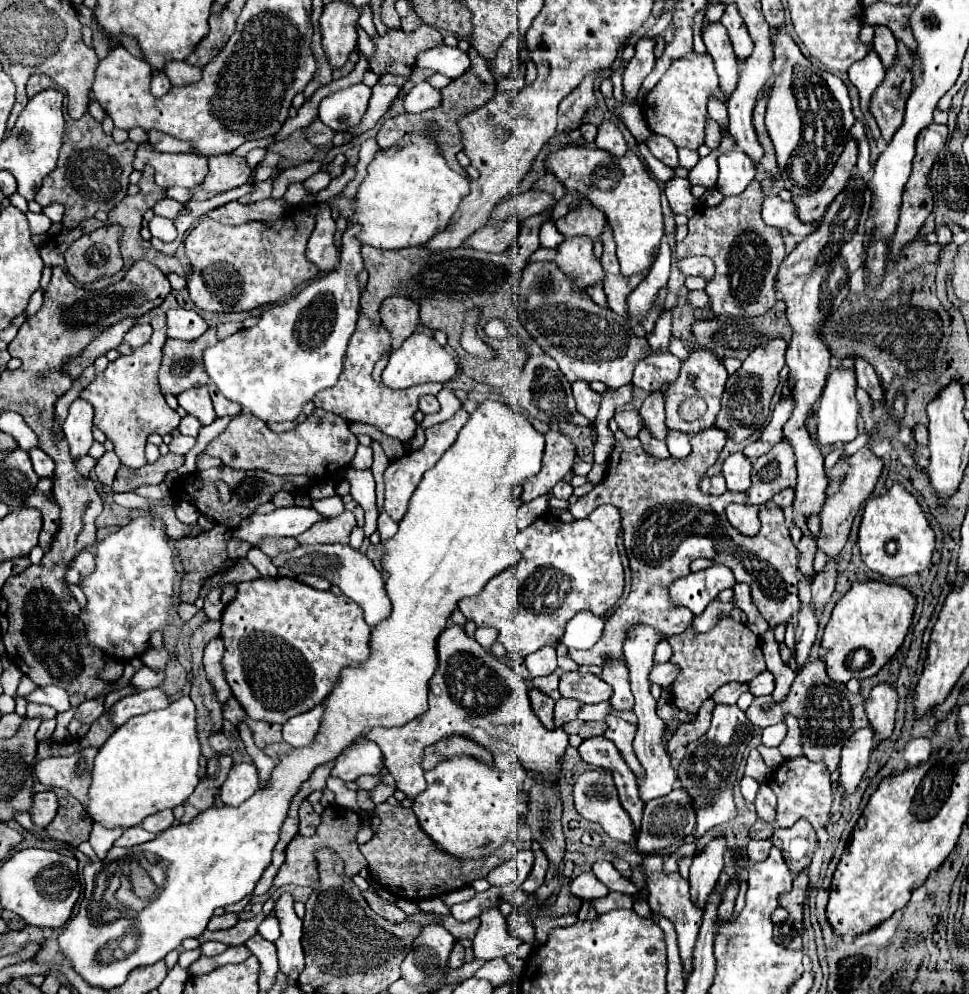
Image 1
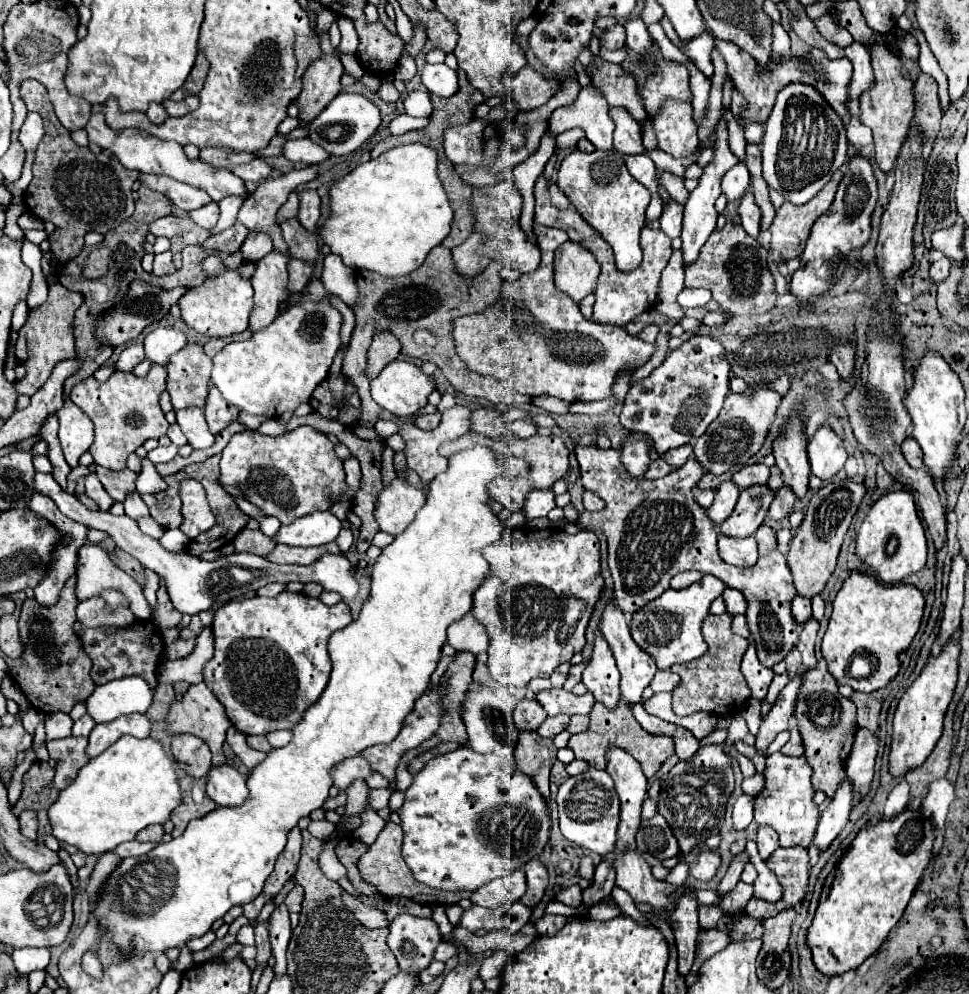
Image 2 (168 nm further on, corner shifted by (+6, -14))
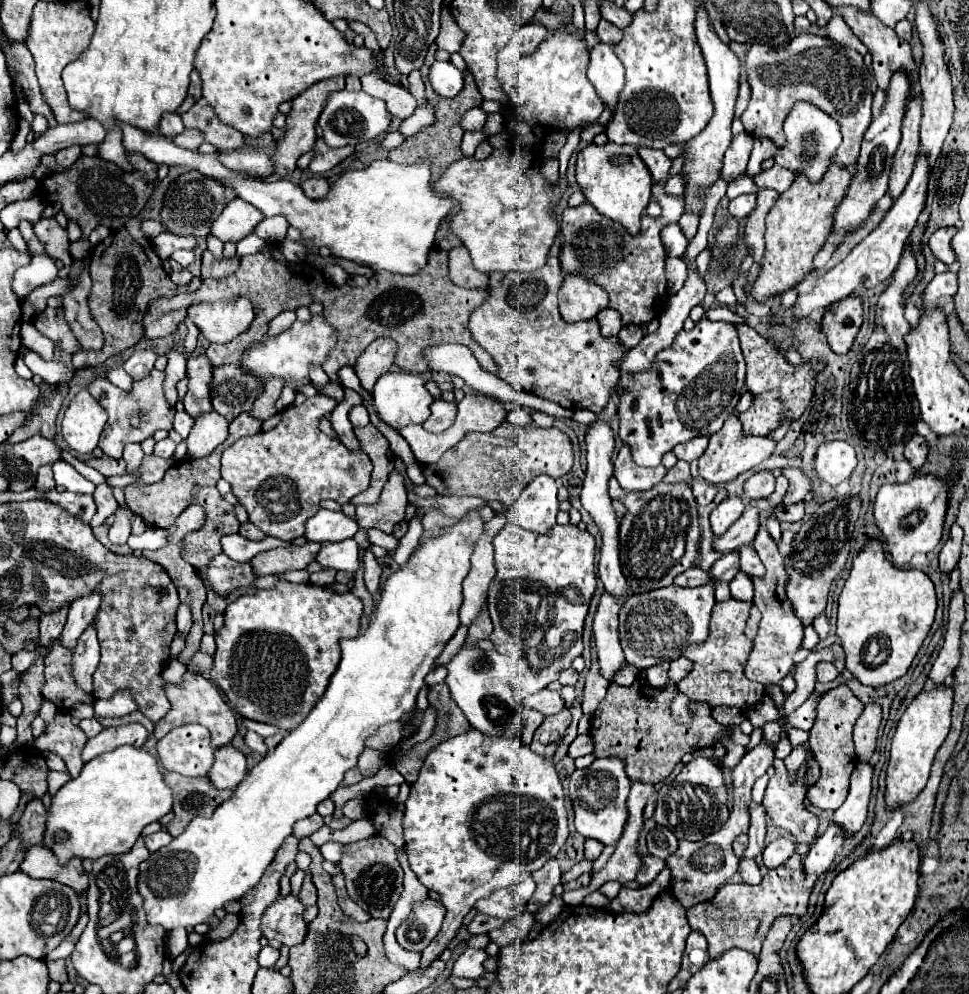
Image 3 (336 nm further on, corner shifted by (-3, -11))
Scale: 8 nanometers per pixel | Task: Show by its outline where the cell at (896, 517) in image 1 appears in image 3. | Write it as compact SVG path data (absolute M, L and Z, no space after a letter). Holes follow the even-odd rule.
M936 474L914 476L904 484L884 484L874 502L876 524L884 534L890 558L894 566L906 566L918 552L930 552L938 546L944 530L944 518L950 498L950 480L938 478Z

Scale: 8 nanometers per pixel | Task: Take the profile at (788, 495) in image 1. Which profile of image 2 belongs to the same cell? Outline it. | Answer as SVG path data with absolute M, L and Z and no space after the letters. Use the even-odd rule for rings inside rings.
M783 485L783 487L779 489L775 501L773 501L771 507L769 507L769 517L775 519L775 521L789 517L791 511L793 511L793 503L795 503L795 495L791 493L789 487Z

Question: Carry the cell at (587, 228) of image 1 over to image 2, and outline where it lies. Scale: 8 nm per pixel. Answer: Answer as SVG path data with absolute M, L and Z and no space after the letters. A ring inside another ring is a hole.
M567 241L555 251L555 285L573 301L579 303L585 295L595 291L597 275L599 263L595 257L591 257L587 247Z

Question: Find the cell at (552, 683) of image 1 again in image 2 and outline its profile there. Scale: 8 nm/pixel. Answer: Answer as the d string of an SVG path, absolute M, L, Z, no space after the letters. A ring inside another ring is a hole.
M523 699L515 709L515 723L519 729L537 729L547 719L547 713L537 699Z

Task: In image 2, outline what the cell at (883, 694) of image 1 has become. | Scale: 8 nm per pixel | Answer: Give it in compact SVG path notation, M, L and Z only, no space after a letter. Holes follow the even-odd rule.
M859 727L857 735L855 735L853 749L851 749L851 755L847 757L847 763L845 763L847 777L853 781L853 787L859 793L859 797L867 795L869 785L873 781L877 751L879 751L877 735L869 729Z

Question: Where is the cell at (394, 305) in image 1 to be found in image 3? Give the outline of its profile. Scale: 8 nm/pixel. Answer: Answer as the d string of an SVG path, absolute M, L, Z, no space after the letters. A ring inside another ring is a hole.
M378 338L374 340L356 360L354 372L360 378L360 384L366 392L372 392L372 386L376 384L376 380L390 370L390 366L394 364L394 356L396 356L396 342L392 342L390 338Z

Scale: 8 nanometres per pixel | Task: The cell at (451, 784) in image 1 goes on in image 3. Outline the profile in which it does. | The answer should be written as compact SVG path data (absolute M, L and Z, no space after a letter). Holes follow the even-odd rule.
M470 728L462 736L448 738L428 752L418 780L410 786L410 796L404 806L402 828L410 868L428 890L434 890L440 896L446 906L442 930L422 952L420 968L430 966L430 962L440 956L448 942L458 934L462 918L472 910L476 900L488 898L494 890L514 884L528 872L528 850L530 872L534 872L560 852L570 834L564 790L554 764L526 748L520 740L484 736L476 728Z

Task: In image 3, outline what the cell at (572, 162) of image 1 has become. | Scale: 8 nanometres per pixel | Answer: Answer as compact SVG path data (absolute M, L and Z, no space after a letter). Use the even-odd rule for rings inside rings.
M608 142L604 146L586 146L578 152L576 178L586 200L600 214L612 218L614 222L620 222L632 236L640 232L640 216L650 202L652 176L648 168L644 168L644 162L640 160L638 150L634 146L620 146L614 142Z

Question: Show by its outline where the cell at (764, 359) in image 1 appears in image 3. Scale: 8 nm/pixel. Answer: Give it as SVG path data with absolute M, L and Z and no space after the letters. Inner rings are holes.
M732 414L724 422L724 428L720 432L716 432L716 436L710 436L710 444L698 460L698 474L708 484L714 484L714 486L730 482L738 474L742 474L742 472L758 466L762 460L766 460L774 452L774 446L776 446L776 442L766 436L744 436L736 414Z

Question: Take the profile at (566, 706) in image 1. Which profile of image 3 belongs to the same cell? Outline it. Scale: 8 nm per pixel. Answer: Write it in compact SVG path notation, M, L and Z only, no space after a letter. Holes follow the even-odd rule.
M562 710L560 714L554 714L554 716L548 716L540 728L534 732L534 738L532 738L532 744L530 748L544 756L544 758L552 758L560 740L566 736L566 730L572 722L572 714L570 710Z

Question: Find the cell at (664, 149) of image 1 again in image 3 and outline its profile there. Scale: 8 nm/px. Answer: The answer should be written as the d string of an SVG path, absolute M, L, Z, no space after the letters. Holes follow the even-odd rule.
M682 214L682 218L680 218L680 228L682 228L682 232L684 232L684 236L688 238L688 242L694 238L694 234L696 234L696 230L698 230L698 222L700 222L700 216L694 216L694 214Z

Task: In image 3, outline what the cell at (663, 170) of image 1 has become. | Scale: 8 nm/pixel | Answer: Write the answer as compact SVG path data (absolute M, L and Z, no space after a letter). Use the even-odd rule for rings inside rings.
M670 224L664 228L662 232L662 240L664 240L664 248L668 252L668 256L682 256L686 246L688 246L688 240L684 238L682 230L678 228L678 224Z

